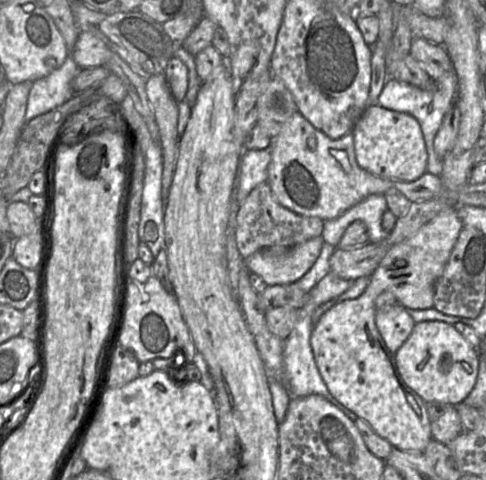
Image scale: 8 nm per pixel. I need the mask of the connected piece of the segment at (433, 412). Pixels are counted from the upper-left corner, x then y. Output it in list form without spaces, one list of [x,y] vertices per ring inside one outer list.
[[[430,402],[426,407],[433,440],[447,445],[464,431],[454,405]]]

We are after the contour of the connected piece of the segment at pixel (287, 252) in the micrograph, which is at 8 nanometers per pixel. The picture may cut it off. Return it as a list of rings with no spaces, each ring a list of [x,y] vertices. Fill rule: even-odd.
[[[318,236],[290,249],[261,249],[245,259],[246,266],[251,273],[260,275],[268,286],[295,283],[314,265],[321,253],[323,244],[323,237]]]

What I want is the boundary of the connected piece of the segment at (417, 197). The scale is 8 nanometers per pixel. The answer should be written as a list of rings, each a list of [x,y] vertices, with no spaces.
[[[299,111],[283,126],[280,133],[272,138],[271,162],[268,166],[268,184],[275,199],[289,210],[304,216],[319,217],[322,220],[335,219],[352,206],[373,194],[384,194],[395,188],[412,203],[428,201],[445,194],[440,176],[426,172],[418,179],[405,182],[378,177],[362,169],[356,160],[352,132],[337,140],[332,140],[316,129]]]

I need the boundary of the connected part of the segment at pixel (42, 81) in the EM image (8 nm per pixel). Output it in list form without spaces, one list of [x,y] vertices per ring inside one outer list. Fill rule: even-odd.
[[[67,56],[59,68],[33,81],[27,100],[25,123],[61,106],[72,98],[74,92],[71,82],[80,69],[73,58]]]

